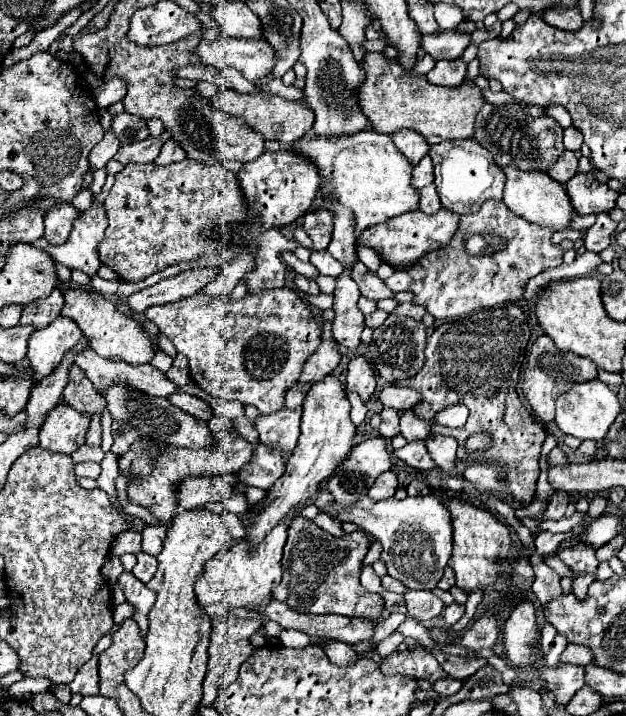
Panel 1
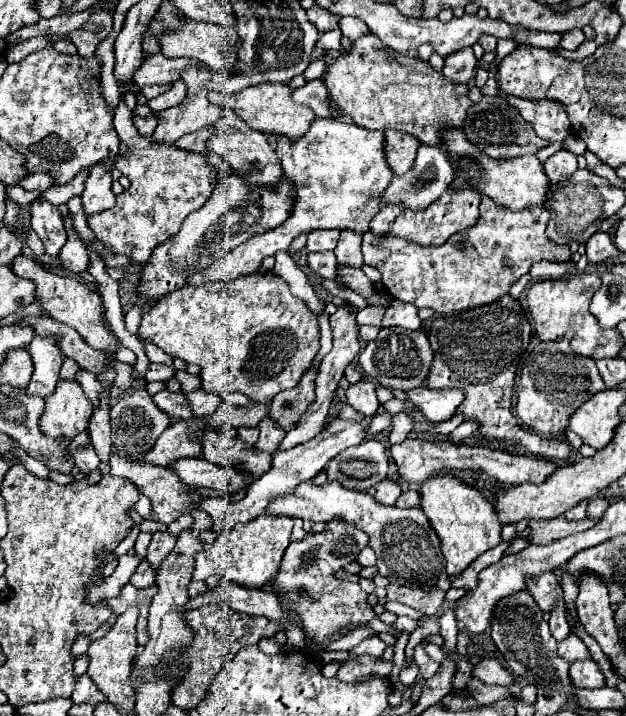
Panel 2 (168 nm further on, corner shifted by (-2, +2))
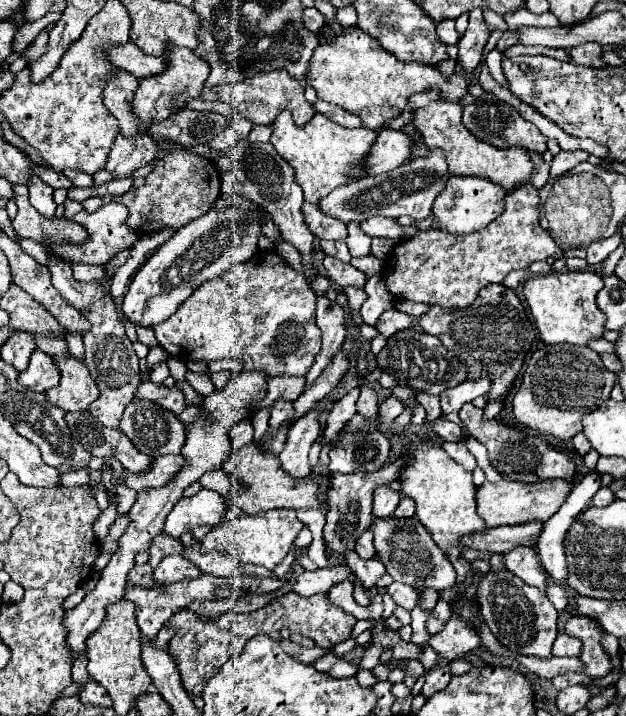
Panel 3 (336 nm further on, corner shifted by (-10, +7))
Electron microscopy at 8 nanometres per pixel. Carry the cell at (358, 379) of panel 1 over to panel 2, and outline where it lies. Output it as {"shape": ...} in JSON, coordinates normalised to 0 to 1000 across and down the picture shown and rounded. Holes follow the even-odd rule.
{"shape":[[[585,528],[553,545],[553,561],[581,581],[594,581],[607,570],[607,561],[597,547],[597,536]]]}

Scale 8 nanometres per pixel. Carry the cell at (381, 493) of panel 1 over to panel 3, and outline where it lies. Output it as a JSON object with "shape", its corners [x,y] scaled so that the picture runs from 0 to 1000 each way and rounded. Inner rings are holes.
{"shape":[[[604,680],[597,686],[597,719],[601,722],[623,722],[639,703],[639,689],[626,686],[623,680]]]}

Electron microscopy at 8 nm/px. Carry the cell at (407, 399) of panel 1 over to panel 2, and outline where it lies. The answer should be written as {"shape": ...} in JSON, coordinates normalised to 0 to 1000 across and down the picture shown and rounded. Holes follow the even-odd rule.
{"shape":[[[661,542],[652,545],[652,559],[668,564],[674,578],[687,589],[712,589],[725,581],[732,567],[741,561],[741,547],[732,542],[687,545],[687,542]]]}

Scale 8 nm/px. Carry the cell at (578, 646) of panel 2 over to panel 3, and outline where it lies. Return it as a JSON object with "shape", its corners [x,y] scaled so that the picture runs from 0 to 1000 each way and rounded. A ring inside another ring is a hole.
{"shape":[[[895,884],[891,892],[885,895],[882,912],[888,918],[927,918],[927,895],[920,895],[920,890],[907,890],[904,884]]]}

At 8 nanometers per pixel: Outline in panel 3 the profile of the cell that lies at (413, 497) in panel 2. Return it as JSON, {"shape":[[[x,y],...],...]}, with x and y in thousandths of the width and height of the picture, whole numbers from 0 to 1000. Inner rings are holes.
{"shape":[[[642,694],[639,705],[636,705],[633,714],[629,714],[633,722],[658,722],[661,716],[665,716],[665,703],[658,703],[655,694]]]}

